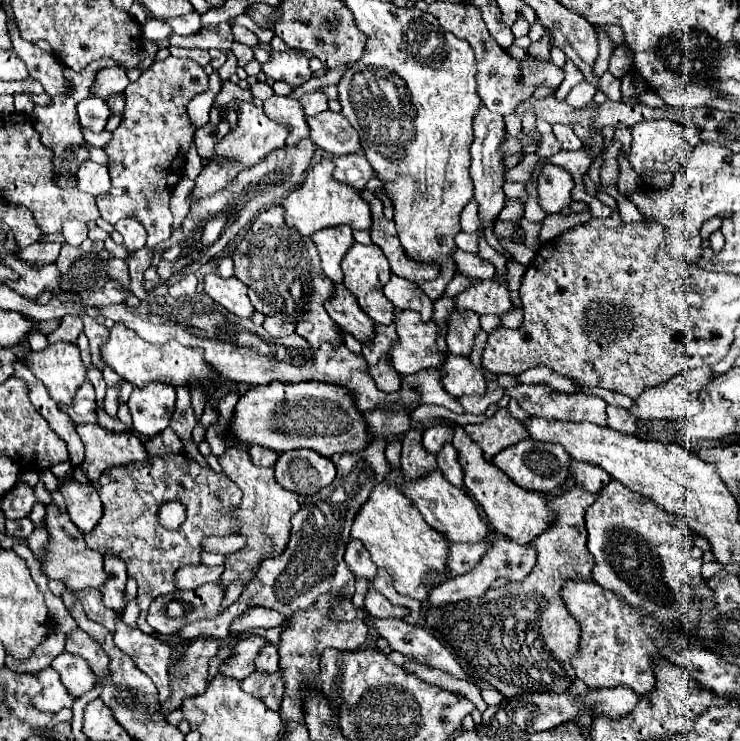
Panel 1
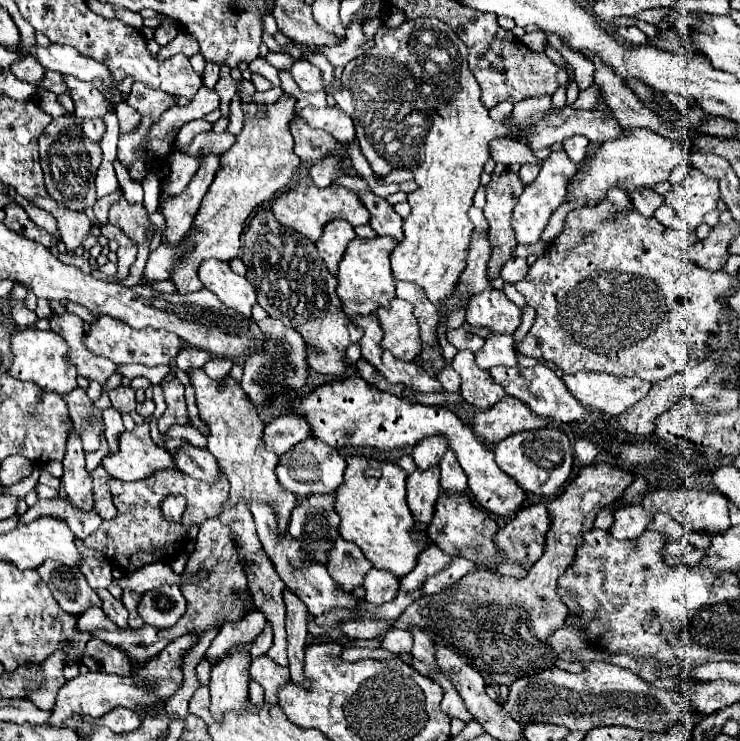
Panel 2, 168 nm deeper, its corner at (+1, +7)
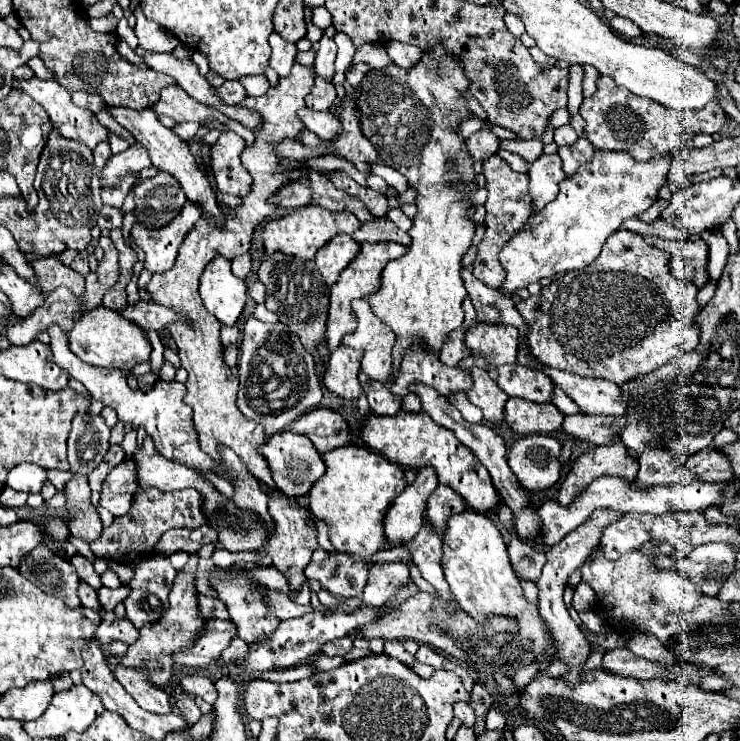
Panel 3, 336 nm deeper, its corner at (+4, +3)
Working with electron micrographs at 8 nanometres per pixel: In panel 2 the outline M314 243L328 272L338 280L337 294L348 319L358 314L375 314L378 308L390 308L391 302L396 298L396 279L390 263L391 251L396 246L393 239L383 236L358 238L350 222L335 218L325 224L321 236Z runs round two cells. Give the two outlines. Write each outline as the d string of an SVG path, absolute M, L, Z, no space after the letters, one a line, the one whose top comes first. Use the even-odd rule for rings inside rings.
M335 218L325 224L321 236L314 242L320 258L333 276L338 274L339 261L353 238L356 238L354 226L347 220Z
M376 236L375 238L353 238L339 261L337 294L348 319L358 314L371 315L378 308L390 308L396 298L395 281L390 263L391 251L396 242L390 237Z

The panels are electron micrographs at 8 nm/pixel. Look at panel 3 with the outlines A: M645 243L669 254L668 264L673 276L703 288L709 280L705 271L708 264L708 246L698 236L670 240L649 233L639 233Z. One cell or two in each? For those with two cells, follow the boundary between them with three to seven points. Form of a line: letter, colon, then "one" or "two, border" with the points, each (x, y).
A: one

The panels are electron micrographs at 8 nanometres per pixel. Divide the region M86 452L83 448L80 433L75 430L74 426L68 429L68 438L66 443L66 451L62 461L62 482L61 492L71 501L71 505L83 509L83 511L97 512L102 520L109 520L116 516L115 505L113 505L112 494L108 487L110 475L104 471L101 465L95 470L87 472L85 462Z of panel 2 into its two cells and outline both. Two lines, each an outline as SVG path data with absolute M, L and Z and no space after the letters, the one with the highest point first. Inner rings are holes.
M72 426L68 429L66 451L62 461L61 492L71 501L71 505L83 511L91 511L94 504L92 480L85 469L85 455L80 433Z
M101 465L88 473L92 480L92 497L94 502L92 510L97 512L102 520L109 520L116 516L112 494L107 484L110 479L110 475L104 471Z

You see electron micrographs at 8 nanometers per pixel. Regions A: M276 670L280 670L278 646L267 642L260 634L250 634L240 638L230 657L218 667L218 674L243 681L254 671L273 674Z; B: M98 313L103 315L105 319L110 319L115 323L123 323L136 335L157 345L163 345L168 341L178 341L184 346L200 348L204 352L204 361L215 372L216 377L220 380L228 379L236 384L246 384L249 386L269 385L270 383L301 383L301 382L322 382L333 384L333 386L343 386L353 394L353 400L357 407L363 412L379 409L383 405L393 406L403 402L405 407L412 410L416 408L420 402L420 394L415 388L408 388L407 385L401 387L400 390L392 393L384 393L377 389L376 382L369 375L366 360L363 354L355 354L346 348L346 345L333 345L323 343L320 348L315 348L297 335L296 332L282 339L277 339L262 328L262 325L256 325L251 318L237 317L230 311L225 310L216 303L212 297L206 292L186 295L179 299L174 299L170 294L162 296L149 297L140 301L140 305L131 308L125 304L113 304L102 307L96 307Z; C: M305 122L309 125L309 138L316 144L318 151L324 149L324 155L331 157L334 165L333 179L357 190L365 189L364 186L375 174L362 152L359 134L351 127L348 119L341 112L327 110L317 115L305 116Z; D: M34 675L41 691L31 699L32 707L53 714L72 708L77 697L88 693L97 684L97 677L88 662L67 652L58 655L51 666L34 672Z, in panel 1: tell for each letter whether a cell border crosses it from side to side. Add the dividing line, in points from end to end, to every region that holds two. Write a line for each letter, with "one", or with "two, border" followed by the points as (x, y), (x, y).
A: two, border (266, 641), (254, 659), (256, 670)
B: one
C: two, border (361, 151), (346, 154), (331, 158)
D: two, border (51, 665), (58, 674), (63, 686), (76, 698)

